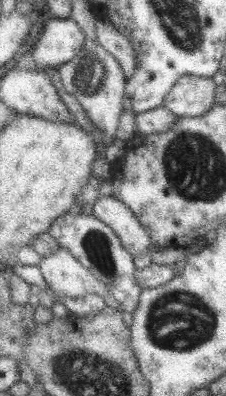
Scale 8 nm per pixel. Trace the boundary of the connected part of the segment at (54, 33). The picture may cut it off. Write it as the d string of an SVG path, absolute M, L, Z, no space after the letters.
M52 17L46 21L43 32L33 47L32 56L42 70L58 69L78 55L85 34L74 20Z

